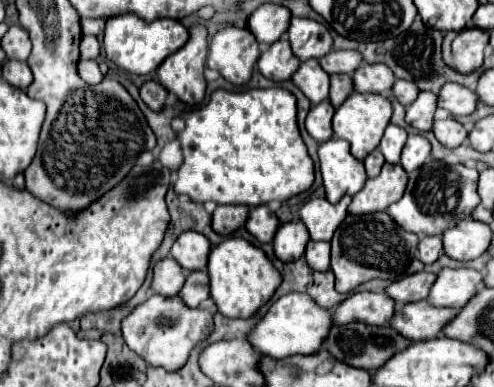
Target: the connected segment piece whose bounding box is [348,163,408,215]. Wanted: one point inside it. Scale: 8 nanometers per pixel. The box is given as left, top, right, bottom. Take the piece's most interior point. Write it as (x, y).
(378, 193)

